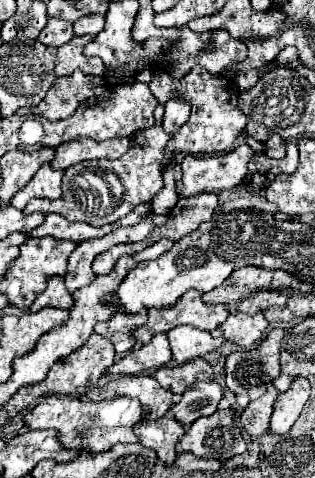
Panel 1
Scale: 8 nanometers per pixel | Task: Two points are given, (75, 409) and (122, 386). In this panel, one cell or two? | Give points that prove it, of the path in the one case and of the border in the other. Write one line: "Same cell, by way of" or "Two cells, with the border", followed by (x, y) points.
Two cells, with the border (82, 397), (85, 400), (95, 402), (120, 397), (136, 398), (142, 406), (142, 419)

